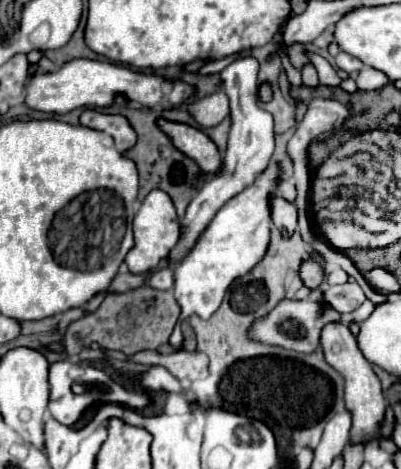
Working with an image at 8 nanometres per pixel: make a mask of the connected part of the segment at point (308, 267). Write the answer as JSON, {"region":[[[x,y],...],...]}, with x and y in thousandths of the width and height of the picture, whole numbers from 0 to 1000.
{"region":[[[768,544],[753,565],[748,565],[748,595],[758,603],[758,612],[768,612],[773,620],[798,625],[803,608],[813,603],[813,578],[808,578],[808,557],[798,544]]]}

